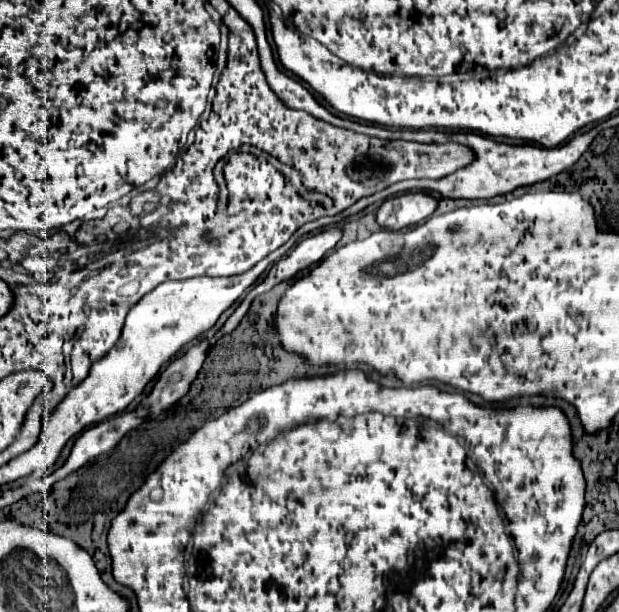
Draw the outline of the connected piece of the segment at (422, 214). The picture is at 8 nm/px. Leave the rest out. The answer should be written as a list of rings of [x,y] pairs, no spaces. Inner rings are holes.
[[[406,192],[386,200],[378,212],[376,222],[386,230],[404,230],[416,226],[424,218],[430,218],[436,210],[436,200],[428,194]]]

